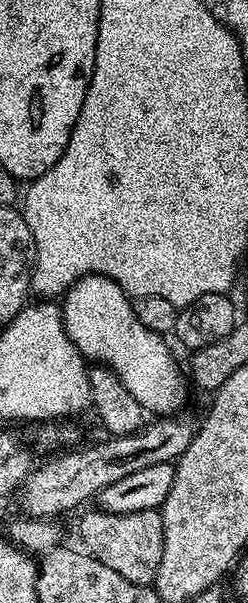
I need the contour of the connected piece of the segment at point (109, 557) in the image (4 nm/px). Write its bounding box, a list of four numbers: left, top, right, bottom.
[81,509,164,586]

